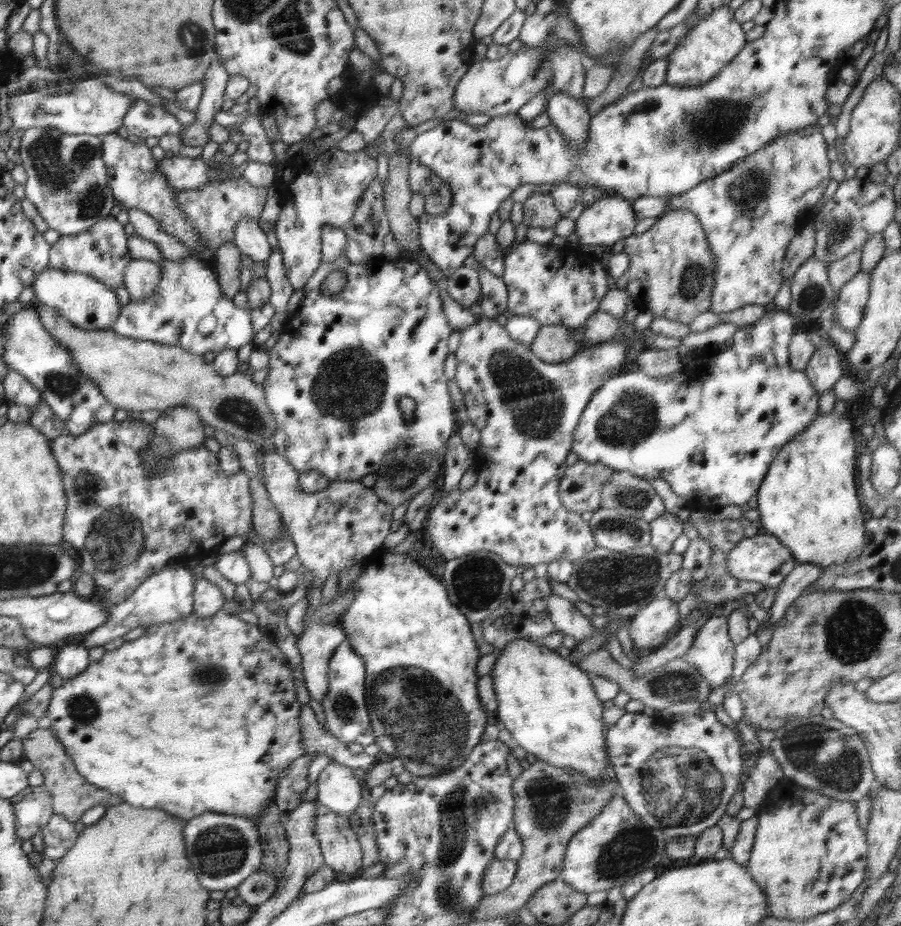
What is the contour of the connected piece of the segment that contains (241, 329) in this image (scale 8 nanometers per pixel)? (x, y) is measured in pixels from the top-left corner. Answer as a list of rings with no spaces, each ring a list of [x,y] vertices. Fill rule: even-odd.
[[[163,256],[163,265],[161,282],[154,294],[142,302],[130,301],[124,305],[112,328],[114,332],[134,339],[176,345],[200,356],[208,350],[217,353],[226,349],[238,351],[253,340],[257,330],[253,328],[249,308],[242,308],[224,295],[213,265],[201,261],[198,256],[189,256],[182,263]],[[207,314],[214,314],[216,328],[203,336],[198,331],[198,323]]]

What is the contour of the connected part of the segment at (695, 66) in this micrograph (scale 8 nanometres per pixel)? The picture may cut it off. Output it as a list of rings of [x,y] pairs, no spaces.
[[[726,7],[718,8],[708,17],[702,17],[694,29],[684,35],[681,43],[668,56],[666,83],[676,87],[698,87],[712,80],[714,76],[744,48],[747,43],[745,32],[734,19],[735,11]]]

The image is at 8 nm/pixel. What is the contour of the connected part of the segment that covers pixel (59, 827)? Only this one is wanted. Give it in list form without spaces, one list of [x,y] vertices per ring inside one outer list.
[[[53,814],[41,831],[44,844],[42,855],[54,860],[61,859],[68,854],[78,838],[78,832],[74,830],[72,821],[62,815]]]

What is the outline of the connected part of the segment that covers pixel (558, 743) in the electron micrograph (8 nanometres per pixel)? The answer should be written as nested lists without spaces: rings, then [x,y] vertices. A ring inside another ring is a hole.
[[[514,639],[497,654],[497,659],[489,674],[493,678],[494,692],[498,702],[494,721],[502,721],[512,735],[515,745],[534,754],[538,761],[554,767],[570,769],[584,775],[595,785],[601,785],[605,768],[609,762],[609,752],[605,745],[606,732],[602,723],[604,701],[600,700],[592,686],[590,675],[572,660],[565,659],[554,649],[548,649],[526,639]]]

